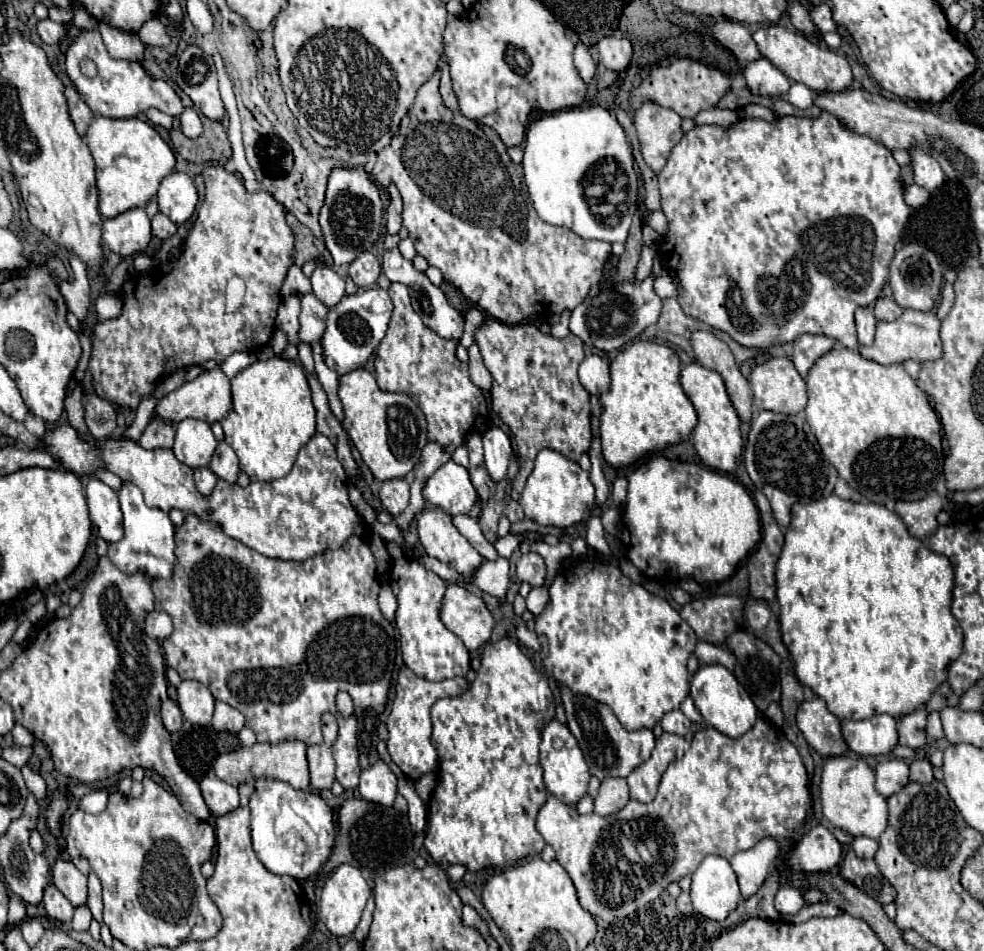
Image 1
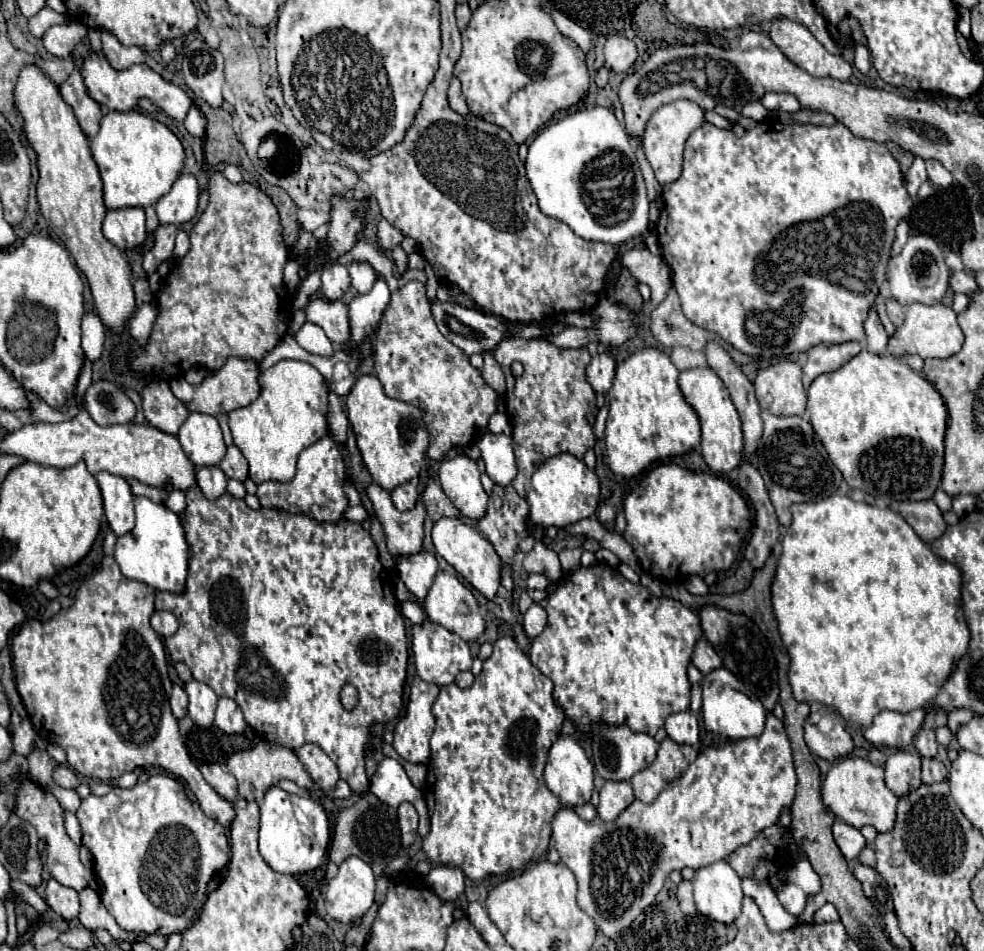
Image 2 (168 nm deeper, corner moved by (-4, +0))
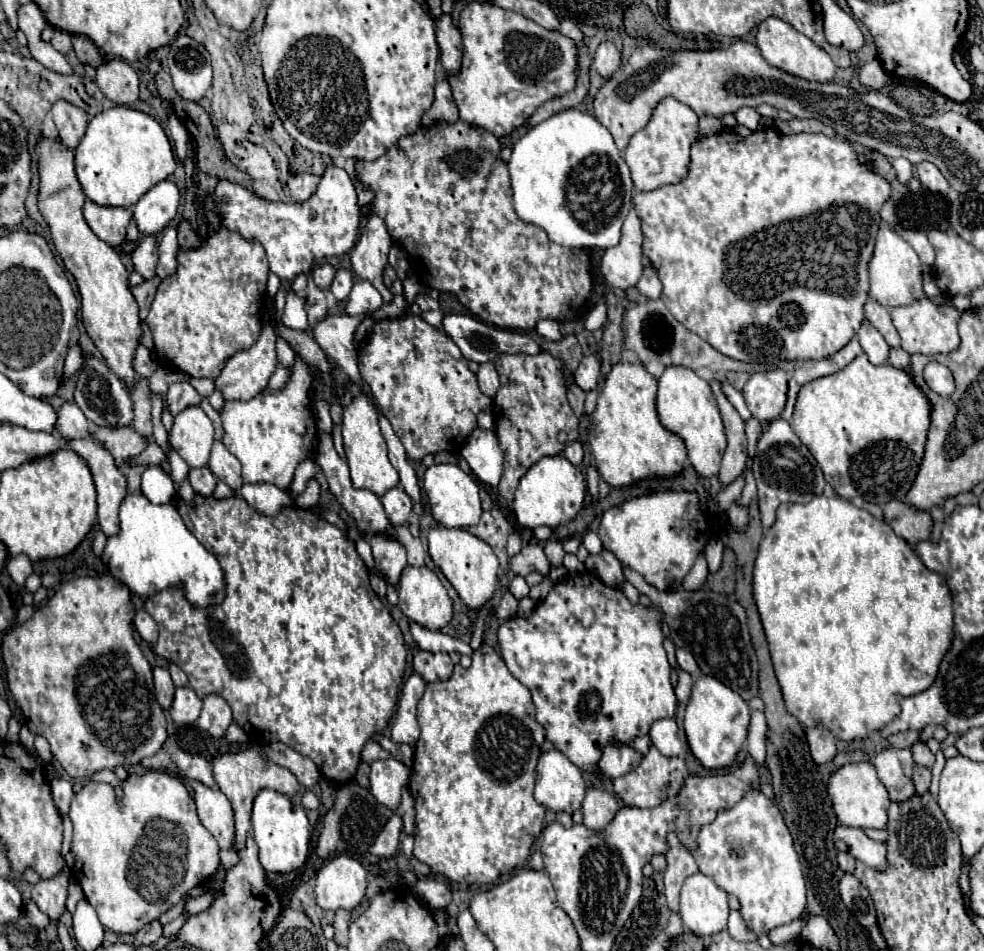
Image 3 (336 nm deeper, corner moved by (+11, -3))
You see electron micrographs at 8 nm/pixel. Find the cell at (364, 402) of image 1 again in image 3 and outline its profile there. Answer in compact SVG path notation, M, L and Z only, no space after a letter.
M366 394L356 396L342 414L342 438L344 438L344 452L350 466L352 484L356 488L366 488L376 496L386 494L390 488L398 486L398 472L388 460L388 446L378 426L378 408L372 398Z

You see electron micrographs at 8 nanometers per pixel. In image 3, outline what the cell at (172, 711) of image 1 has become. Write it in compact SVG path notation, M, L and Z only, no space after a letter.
M154 668L154 690L156 690L156 700L160 702L162 710L168 710L172 706L176 688L166 668Z

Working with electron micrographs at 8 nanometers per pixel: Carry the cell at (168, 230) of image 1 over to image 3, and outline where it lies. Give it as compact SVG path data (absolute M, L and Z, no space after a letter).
M144 236L140 240L140 244L136 246L134 254L132 254L132 264L134 264L134 270L144 278L152 278L156 272L156 262L158 262L158 240L156 236Z

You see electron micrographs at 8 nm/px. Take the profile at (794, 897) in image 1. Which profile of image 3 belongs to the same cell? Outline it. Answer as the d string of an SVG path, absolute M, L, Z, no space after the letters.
M750 790L734 808L720 812L712 824L702 826L698 848L692 856L702 874L710 876L728 894L736 894L740 898L740 914L756 934L768 934L776 926L790 924L806 908L806 882L790 830L784 824L780 810L760 790Z

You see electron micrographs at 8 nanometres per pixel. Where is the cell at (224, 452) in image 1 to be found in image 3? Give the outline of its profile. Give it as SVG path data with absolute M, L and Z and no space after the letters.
M214 442L212 452L210 452L210 460L208 460L208 468L212 470L212 474L218 480L228 484L232 490L238 492L238 488L242 486L240 462L234 454L228 452L228 448L222 442Z

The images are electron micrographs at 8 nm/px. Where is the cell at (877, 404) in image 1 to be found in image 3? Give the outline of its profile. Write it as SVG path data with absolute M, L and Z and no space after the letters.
M860 354L840 372L816 378L800 388L790 426L808 446L826 482L840 498L850 500L860 496L868 502L886 504L894 498L904 500L918 474L930 428L930 402L904 370L896 370L888 364L874 366Z

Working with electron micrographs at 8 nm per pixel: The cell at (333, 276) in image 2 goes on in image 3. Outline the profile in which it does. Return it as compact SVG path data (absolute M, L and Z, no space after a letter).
M320 264L312 270L312 278L314 278L314 284L320 288L320 290L328 290L332 280L334 280L334 274L336 270L330 266L330 264Z

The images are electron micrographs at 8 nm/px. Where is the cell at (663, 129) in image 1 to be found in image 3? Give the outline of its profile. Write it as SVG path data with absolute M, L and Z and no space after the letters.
M664 98L652 112L650 122L630 138L624 160L630 168L632 182L640 192L650 192L666 184L676 184L686 176L690 162L690 146L698 136L698 116L686 104Z

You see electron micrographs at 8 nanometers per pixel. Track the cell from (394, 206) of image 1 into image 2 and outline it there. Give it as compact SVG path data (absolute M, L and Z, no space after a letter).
M379 223L379 227L377 227L377 239L379 239L381 251L389 253L393 247L397 247L403 241L403 235L391 223Z

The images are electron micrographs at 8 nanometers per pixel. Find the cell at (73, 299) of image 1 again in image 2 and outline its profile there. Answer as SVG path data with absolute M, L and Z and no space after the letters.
M87 313L81 323L83 329L83 351L89 361L97 361L103 353L103 341L105 341L105 327L97 313Z

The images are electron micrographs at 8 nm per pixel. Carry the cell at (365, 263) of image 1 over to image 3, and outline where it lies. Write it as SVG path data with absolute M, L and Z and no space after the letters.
M340 268L340 270L336 272L336 278L334 278L332 286L330 286L330 292L334 294L334 298L336 298L338 302L342 302L342 300L348 298L352 286L354 286L354 276L352 276L352 272Z

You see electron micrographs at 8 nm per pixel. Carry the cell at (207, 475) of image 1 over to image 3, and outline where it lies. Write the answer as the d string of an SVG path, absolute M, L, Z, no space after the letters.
M192 468L188 474L188 480L190 480L194 492L200 496L212 496L212 492L216 488L216 478L208 468Z

